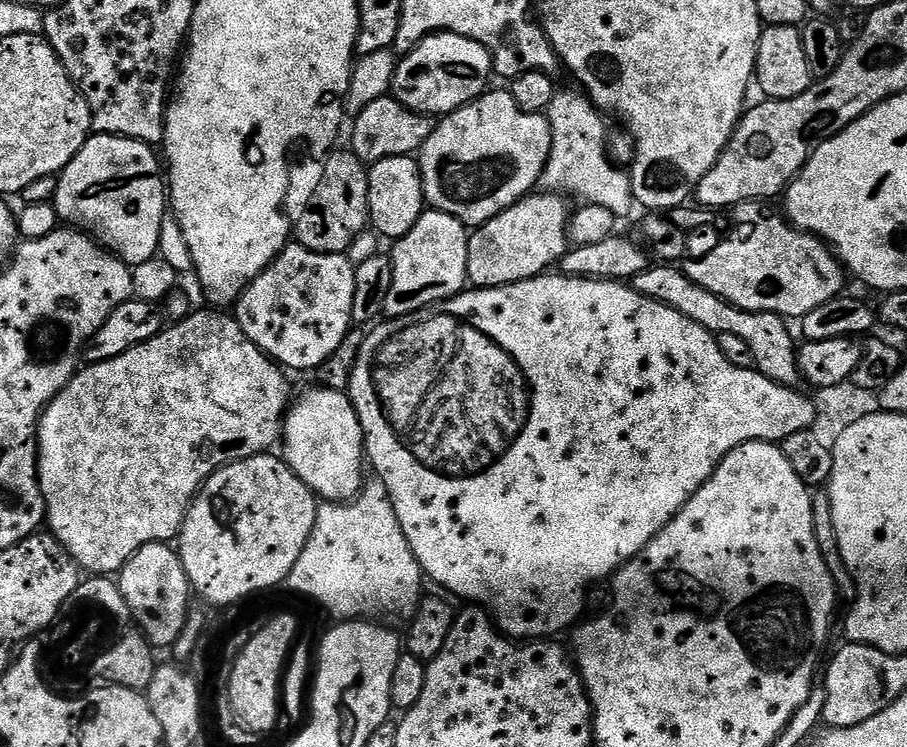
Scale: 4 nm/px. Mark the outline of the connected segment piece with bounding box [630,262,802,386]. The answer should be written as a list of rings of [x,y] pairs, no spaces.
[[[660,262],[650,266],[642,274],[638,274],[630,282],[630,286],[638,294],[646,298],[654,298],[658,303],[678,310],[686,318],[698,322],[698,326],[711,330],[713,333],[729,332],[738,334],[746,346],[750,346],[750,354],[754,354],[754,367],[757,372],[770,378],[776,384],[796,386],[801,383],[800,367],[796,361],[797,341],[792,341],[788,333],[785,317],[769,312],[747,312],[735,308],[730,302],[710,294],[702,286],[694,283],[679,267],[669,266]]]

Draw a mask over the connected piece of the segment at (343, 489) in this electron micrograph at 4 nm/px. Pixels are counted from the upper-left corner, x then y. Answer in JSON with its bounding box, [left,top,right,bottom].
[282,388,366,502]

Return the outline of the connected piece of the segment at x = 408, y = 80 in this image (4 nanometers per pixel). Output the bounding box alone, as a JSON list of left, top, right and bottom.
[390,31,494,118]

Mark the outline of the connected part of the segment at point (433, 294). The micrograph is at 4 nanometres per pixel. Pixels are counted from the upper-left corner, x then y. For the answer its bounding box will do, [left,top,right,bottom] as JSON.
[385,210,469,317]

